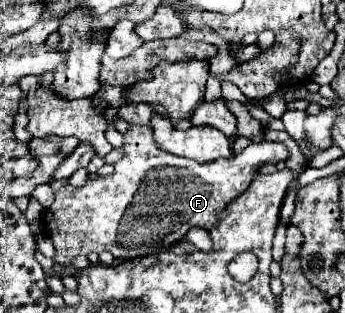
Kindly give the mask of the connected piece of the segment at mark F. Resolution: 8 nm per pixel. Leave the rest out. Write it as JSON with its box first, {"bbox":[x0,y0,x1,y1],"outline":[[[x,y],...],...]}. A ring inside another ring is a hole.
{"bbox":[45,123,289,267],"outline":[[[131,123],[123,135],[125,155],[107,177],[89,179],[83,187],[65,185],[55,193],[53,207],[45,211],[45,229],[55,245],[53,261],[69,267],[79,255],[111,251],[115,259],[139,259],[179,243],[191,227],[211,231],[223,209],[247,191],[251,179],[265,163],[285,161],[289,151],[281,143],[251,143],[243,153],[211,163],[195,163],[161,151],[151,125]]]}

